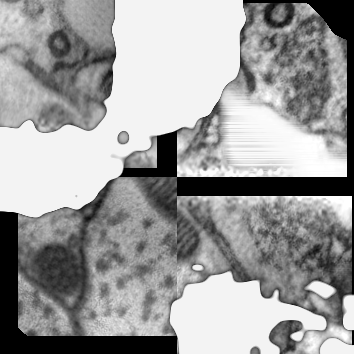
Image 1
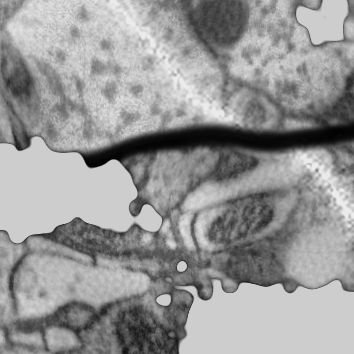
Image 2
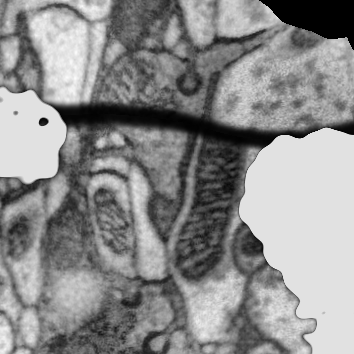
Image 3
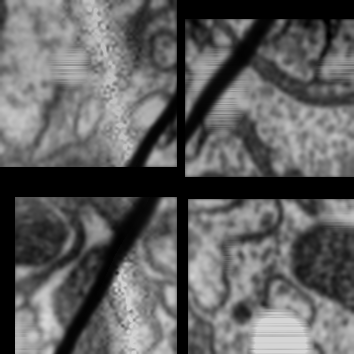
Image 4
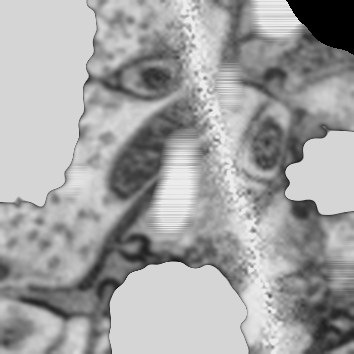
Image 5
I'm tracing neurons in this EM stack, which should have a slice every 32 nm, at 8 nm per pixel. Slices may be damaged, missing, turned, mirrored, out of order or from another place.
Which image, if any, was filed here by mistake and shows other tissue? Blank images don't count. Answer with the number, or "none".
4

